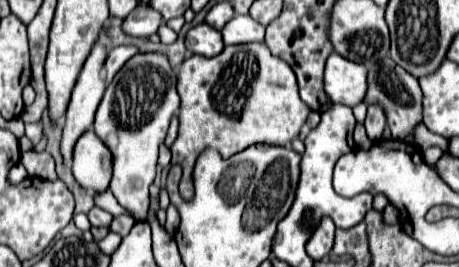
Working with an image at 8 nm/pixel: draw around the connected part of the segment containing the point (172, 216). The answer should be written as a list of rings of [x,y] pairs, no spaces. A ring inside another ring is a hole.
[[[169,204],[169,208],[167,208],[167,222],[165,222],[165,230],[167,230],[169,234],[173,234],[173,232],[177,230],[177,226],[179,226],[179,212],[177,212],[177,208],[175,208],[173,204]]]

